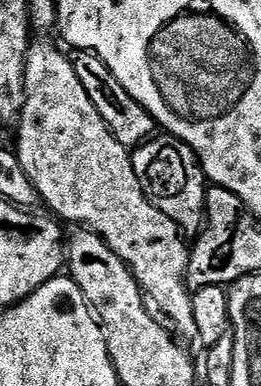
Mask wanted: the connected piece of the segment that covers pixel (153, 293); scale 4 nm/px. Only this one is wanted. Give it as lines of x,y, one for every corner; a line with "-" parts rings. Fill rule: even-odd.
35,38
26,54
24,109
16,124
16,154
20,165
24,173
28,173
30,184
37,191
39,200
43,204
46,202
51,207
49,210
59,220
67,224
74,223
70,225
81,225
85,230
94,232
130,266
130,272
140,285
151,317
179,340
193,340
196,336
196,321
192,318
192,288
186,282
190,264
187,236
178,228
176,221
172,221
172,217
160,213
160,209
156,209
152,201
148,201
136,177
131,152
120,145
120,141
116,141
104,117
100,117
96,105
92,105
92,97
84,93
84,85
80,85
80,77
76,77
71,56
66,56
67,52
57,42
49,43
46,39
49,38

